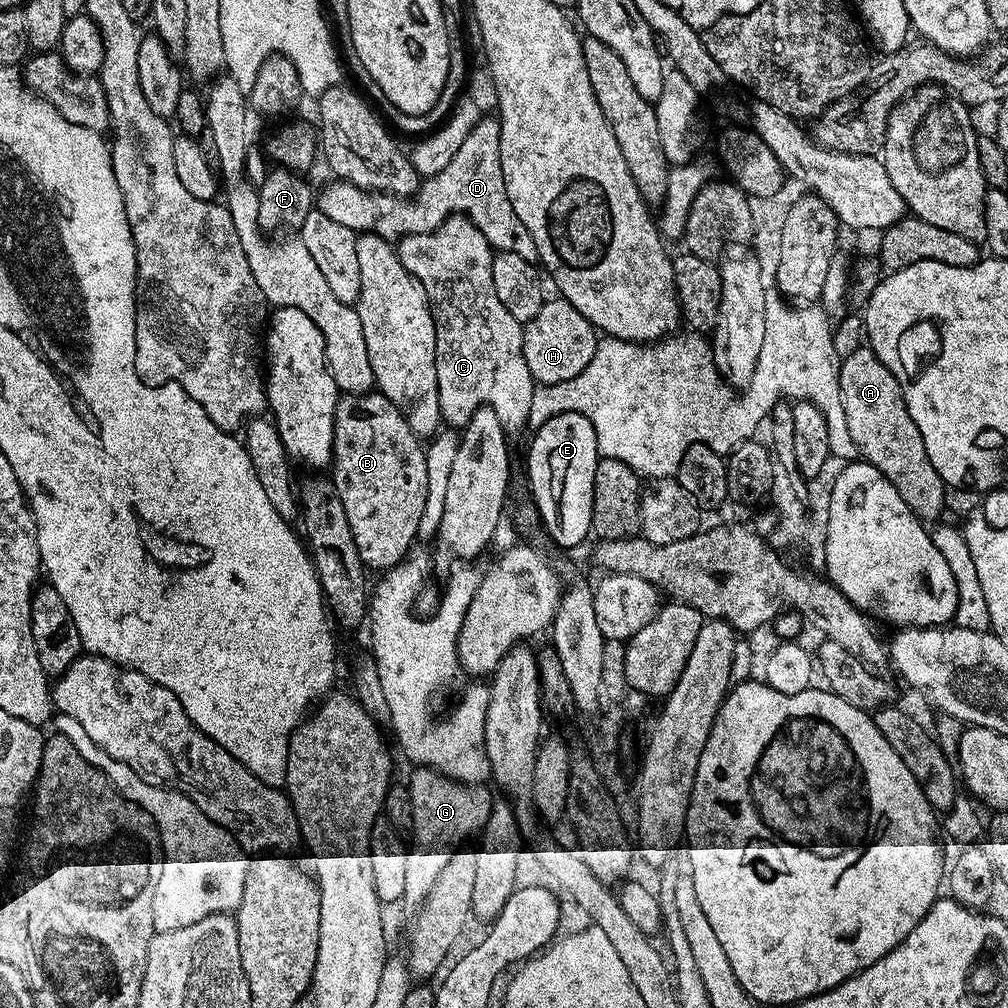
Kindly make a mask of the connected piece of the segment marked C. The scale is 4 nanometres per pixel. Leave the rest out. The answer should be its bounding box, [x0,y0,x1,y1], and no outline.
[398,216,537,433]

